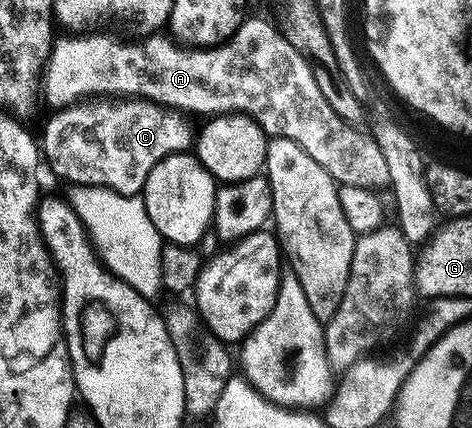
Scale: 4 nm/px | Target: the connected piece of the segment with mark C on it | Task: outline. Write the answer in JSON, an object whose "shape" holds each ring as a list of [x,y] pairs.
{"shape":[[[93,101],[88,105],[76,105],[74,107],[64,107],[56,110],[55,115],[43,127],[43,139],[41,135],[41,155],[51,166],[51,171],[59,179],[68,179],[68,184],[78,185],[81,187],[107,187],[111,191],[116,191],[122,195],[138,196],[142,192],[145,185],[145,177],[153,169],[153,165],[157,165],[166,155],[177,155],[184,152],[193,141],[193,127],[186,123],[188,120],[182,114],[174,113],[169,109],[164,109],[154,103],[146,101]]]}

